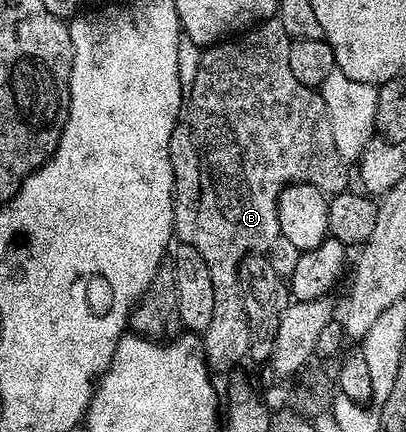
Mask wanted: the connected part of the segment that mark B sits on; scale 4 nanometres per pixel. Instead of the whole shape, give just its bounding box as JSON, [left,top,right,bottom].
[186,18,349,373]

